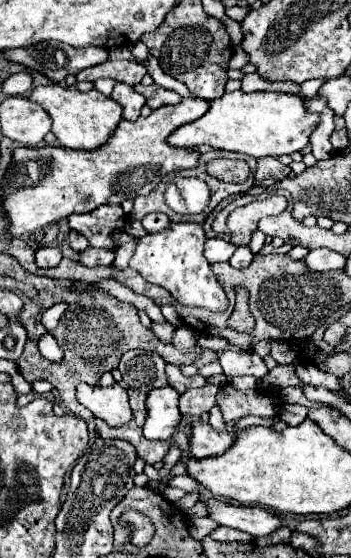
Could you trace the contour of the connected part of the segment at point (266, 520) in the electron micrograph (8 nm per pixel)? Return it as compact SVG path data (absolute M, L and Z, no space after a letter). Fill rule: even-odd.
M203 500L209 506L209 516L227 528L249 532L251 536L269 536L283 526L281 518L259 506L231 506L219 500Z

